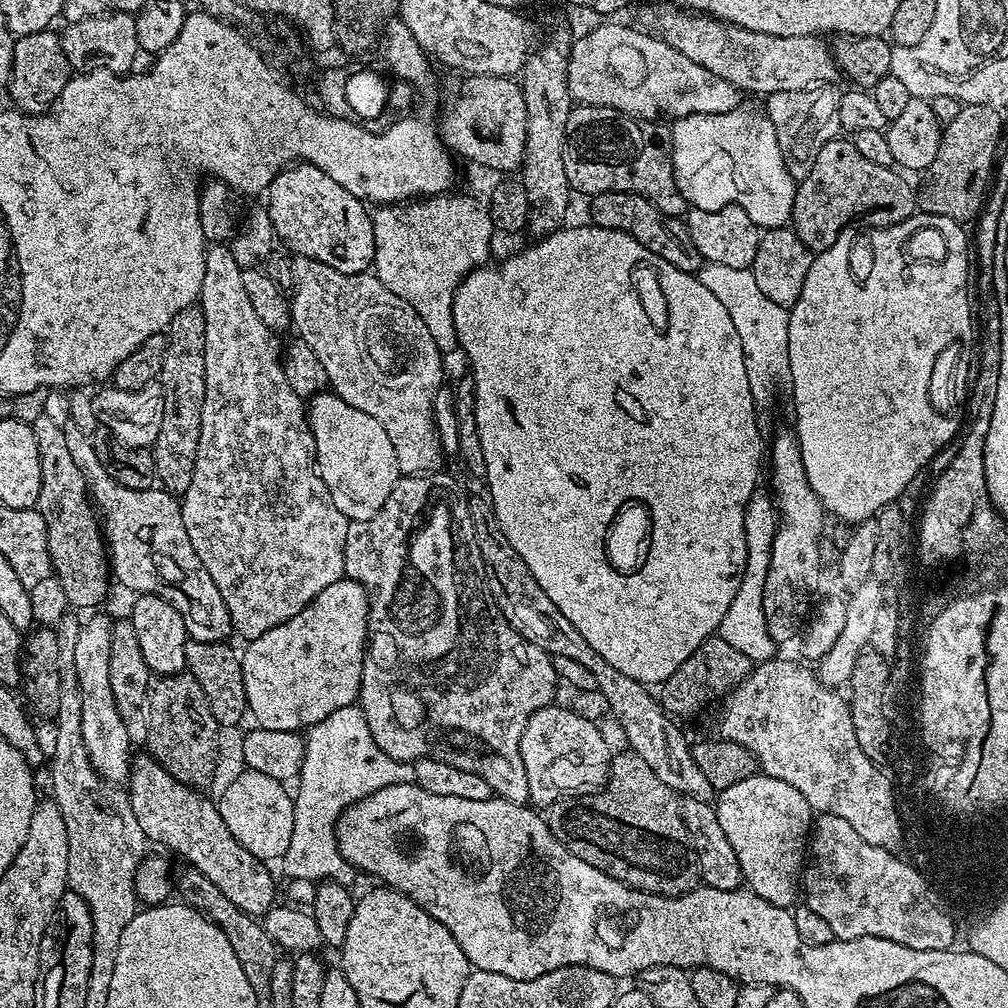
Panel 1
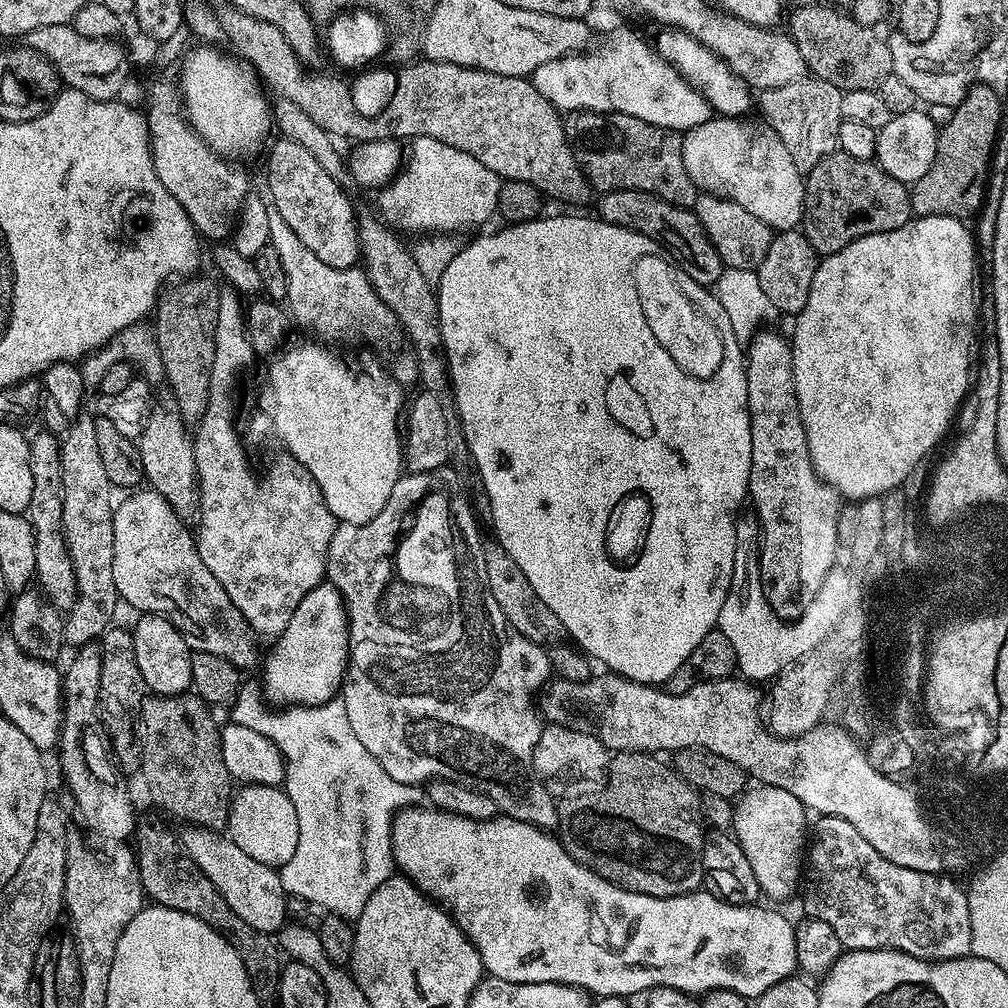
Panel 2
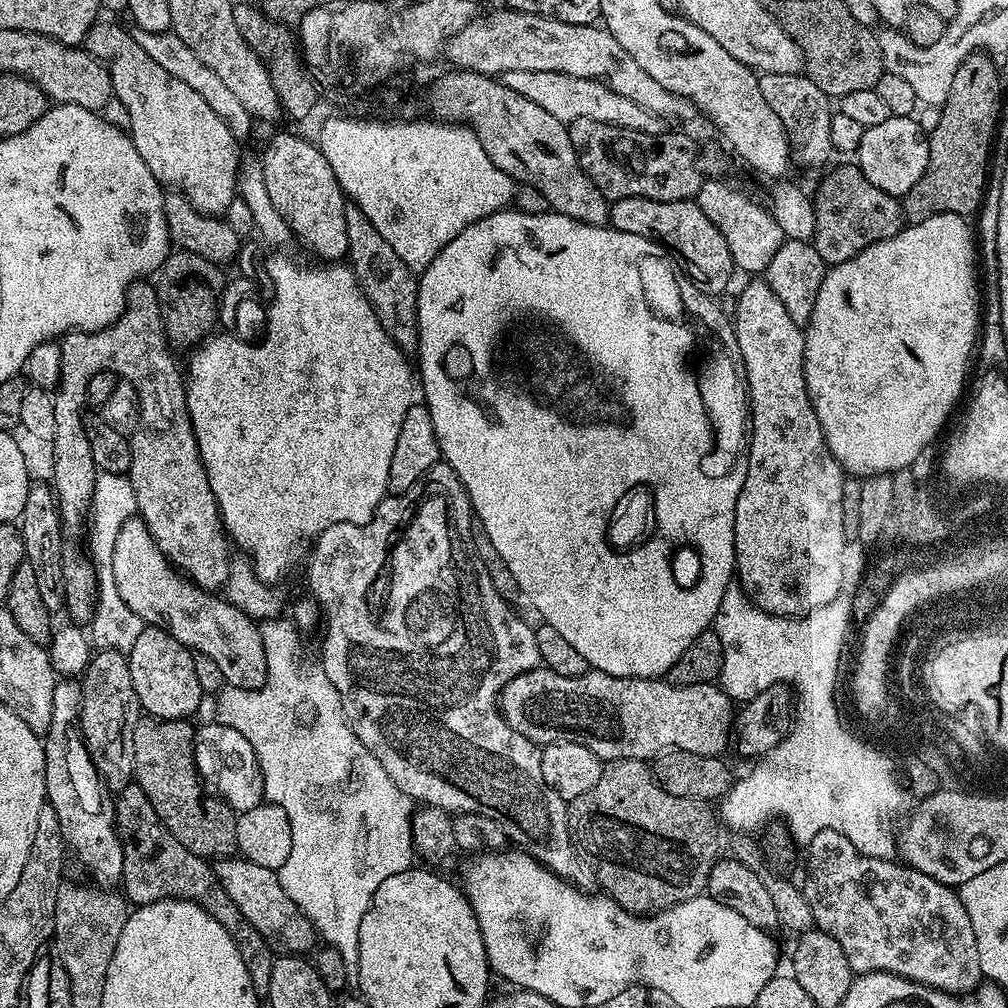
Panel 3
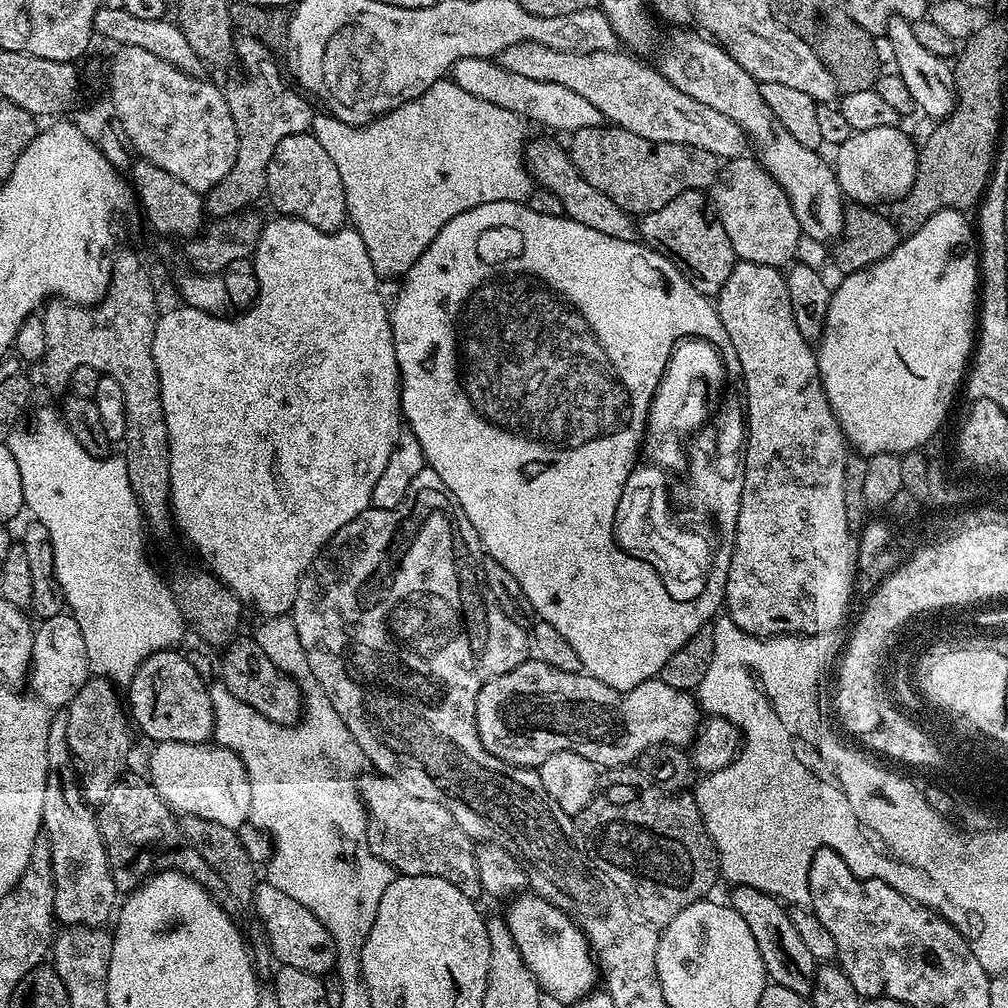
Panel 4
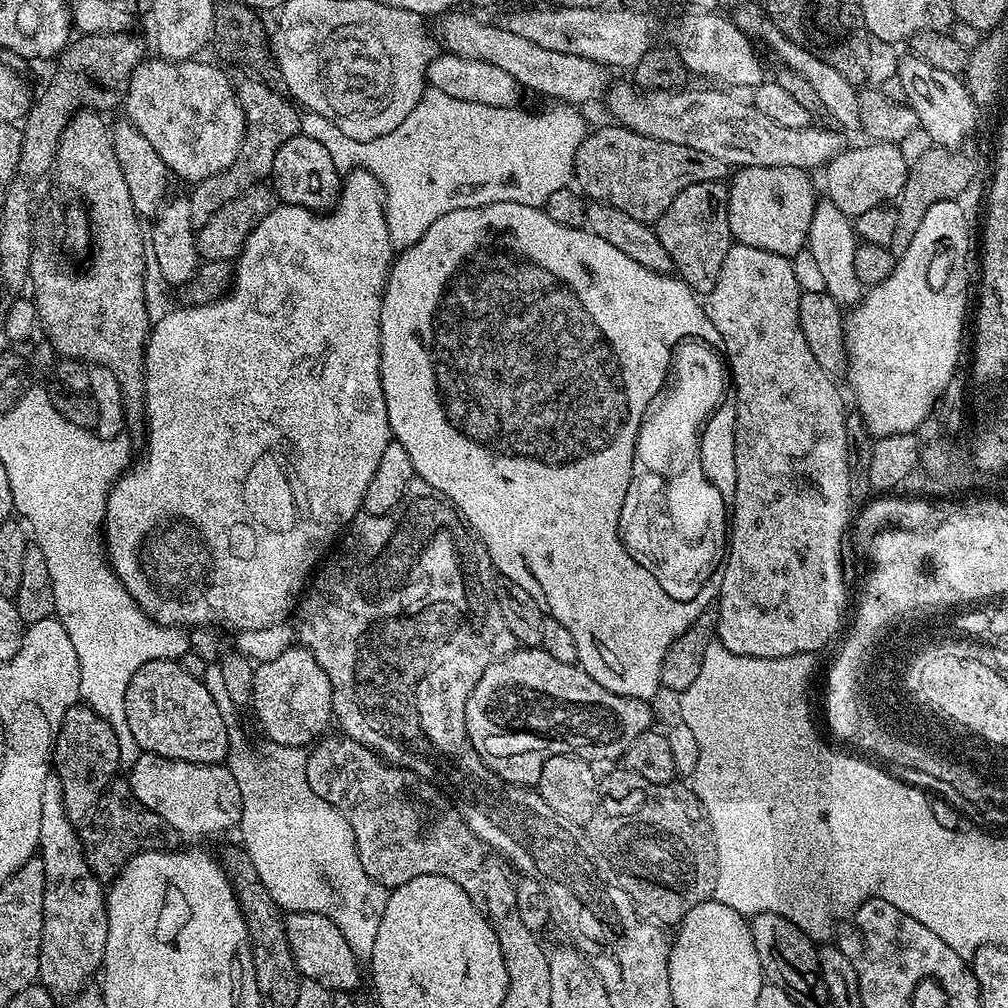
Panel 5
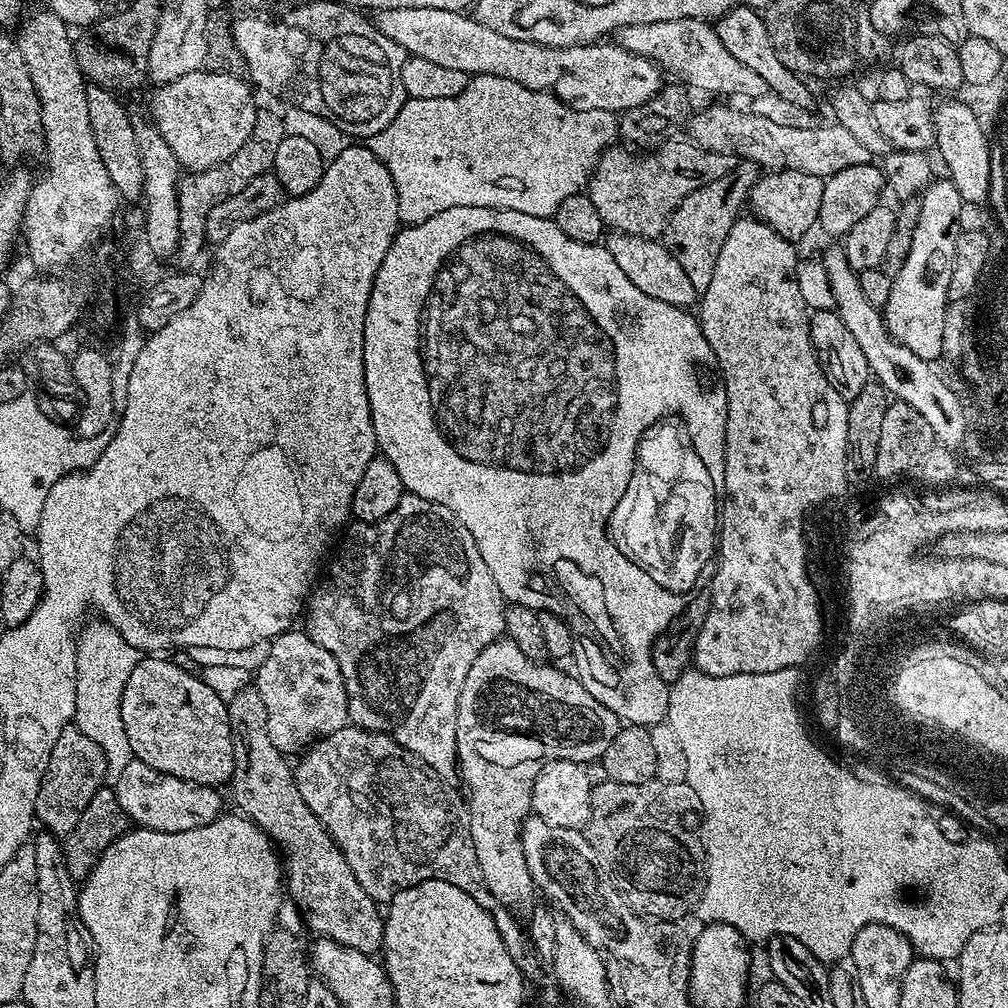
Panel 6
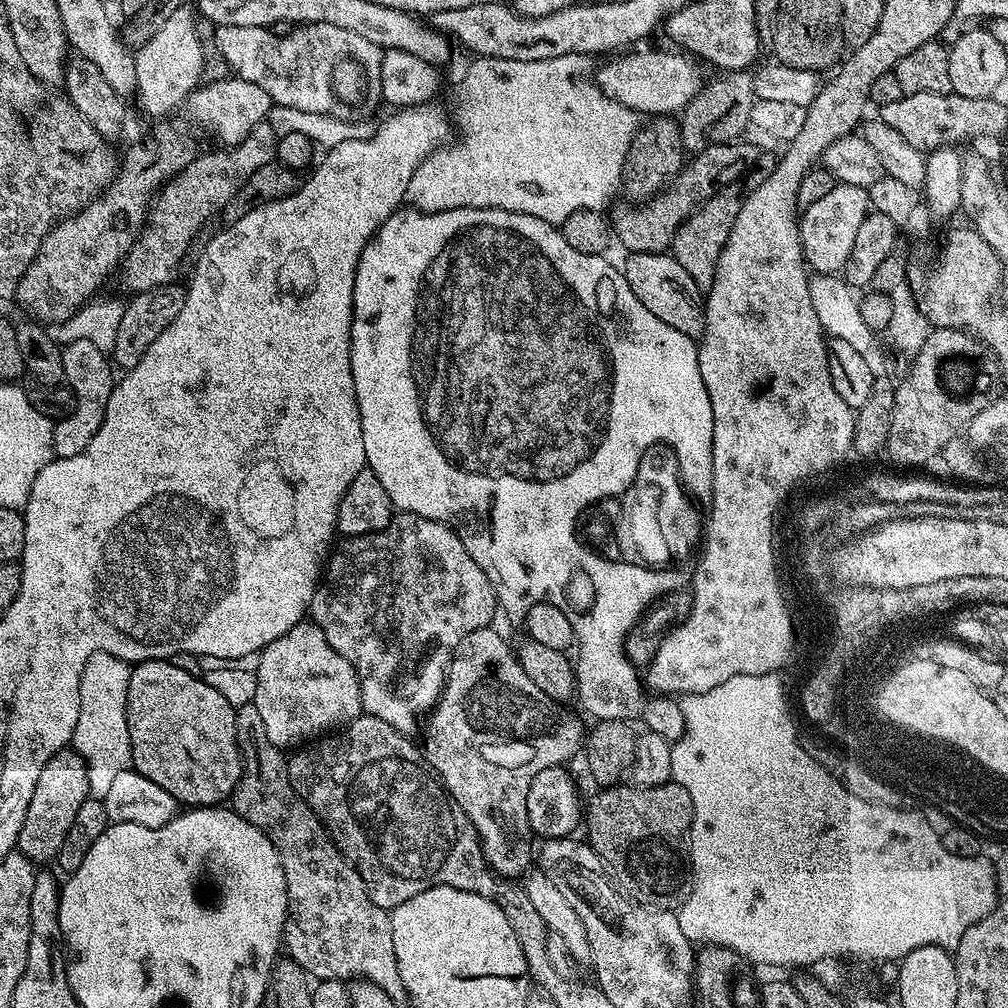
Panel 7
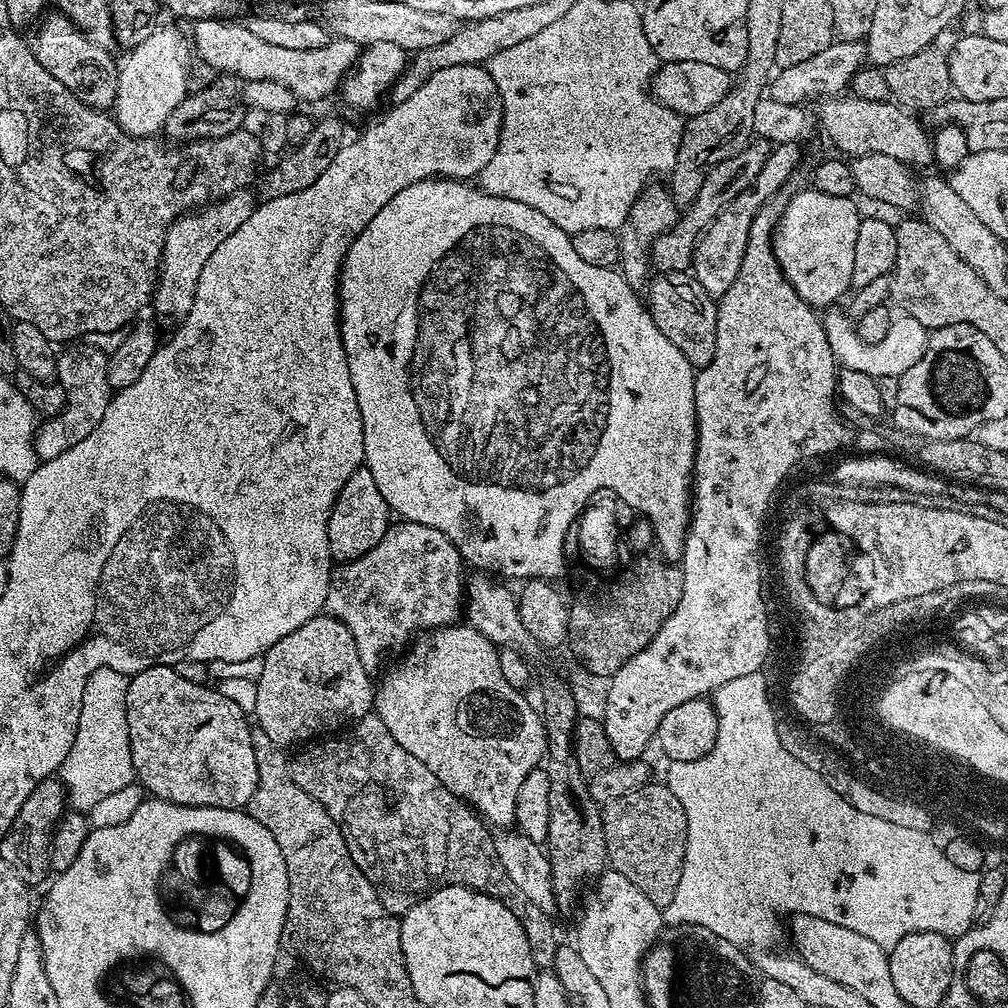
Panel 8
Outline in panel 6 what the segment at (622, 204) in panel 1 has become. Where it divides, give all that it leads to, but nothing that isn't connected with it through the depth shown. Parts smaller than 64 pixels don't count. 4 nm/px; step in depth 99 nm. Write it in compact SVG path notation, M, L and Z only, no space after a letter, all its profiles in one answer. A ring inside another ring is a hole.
M740 160L722 178L694 190L694 194L686 194L682 202L672 212L665 228L662 243L669 252L678 258L682 270L686 270L686 278L694 286L697 294L702 294L706 286L710 286L710 278L714 278L714 265L718 262L718 254L722 251L722 242L726 242L726 234L730 234L730 226L741 215L740 207L745 207L752 187L760 181L762 169L752 160Z

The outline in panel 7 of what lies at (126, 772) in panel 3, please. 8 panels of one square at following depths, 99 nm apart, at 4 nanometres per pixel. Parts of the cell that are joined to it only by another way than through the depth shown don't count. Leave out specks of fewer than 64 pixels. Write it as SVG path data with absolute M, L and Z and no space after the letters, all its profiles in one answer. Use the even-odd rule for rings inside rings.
M71 747L56 752L54 758L42 766L42 774L38 774L38 783L34 785L34 794L26 810L26 822L22 822L15 851L36 866L47 865L44 864L47 860L55 861L62 850L62 842L66 842L70 826L74 826L74 818L78 818L82 802L89 799L88 764Z

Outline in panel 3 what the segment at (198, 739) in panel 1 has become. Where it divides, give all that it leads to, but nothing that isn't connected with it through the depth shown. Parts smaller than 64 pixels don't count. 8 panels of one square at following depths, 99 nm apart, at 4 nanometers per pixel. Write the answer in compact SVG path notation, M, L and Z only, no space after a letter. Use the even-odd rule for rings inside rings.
M141 718L134 726L134 773L135 783L142 790L146 790L146 798L150 798L150 806L158 814L158 818L194 854L205 858L232 858L237 855L236 843L238 835L236 821L238 813L225 801L215 795L206 793L200 774L197 772L195 758L193 756L193 725L190 726L187 719L182 720L158 720L155 718Z

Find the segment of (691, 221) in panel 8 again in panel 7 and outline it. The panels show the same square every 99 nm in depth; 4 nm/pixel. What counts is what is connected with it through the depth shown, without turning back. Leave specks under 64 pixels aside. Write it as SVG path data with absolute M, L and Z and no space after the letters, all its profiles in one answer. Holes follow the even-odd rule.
M744 143L712 144L706 150L695 153L677 173L671 185L657 196L637 204L617 203L611 209L610 223L618 244L620 240L621 246L628 248L629 253L668 252L674 234L680 229L684 219L704 201L710 199L718 189L739 181L759 161L761 149Z

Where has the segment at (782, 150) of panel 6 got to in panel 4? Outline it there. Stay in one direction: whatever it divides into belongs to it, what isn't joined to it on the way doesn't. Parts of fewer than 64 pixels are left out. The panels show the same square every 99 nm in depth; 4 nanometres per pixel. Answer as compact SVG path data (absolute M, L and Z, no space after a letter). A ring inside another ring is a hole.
M514 44L500 53L498 60L506 70L514 74L523 74L526 78L534 78L542 82L558 82L586 98L592 106L598 106L598 110L604 116L609 125L630 130L630 134L638 134L638 138L646 138L650 142L674 142L682 146L698 146L710 154L725 161L732 160L736 156L743 156L749 151L750 141L726 114L718 114L711 106L702 106L690 94L682 94L678 86L674 86L664 75L659 67L643 64L643 59L629 54L627 51L615 52L567 52L566 50L554 50L541 44Z

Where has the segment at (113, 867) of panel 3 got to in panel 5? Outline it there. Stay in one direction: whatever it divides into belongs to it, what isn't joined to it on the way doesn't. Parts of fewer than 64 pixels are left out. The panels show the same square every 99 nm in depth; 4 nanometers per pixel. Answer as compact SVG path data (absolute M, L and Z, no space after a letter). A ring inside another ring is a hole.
M49 774L42 790L42 822L38 830L46 886L44 887L44 917L42 918L42 942L40 943L39 983L43 984L57 998L72 998L89 983L92 975L101 971L106 954L108 933L108 905L106 888L94 873L84 857L84 842L77 825L70 822L62 802L62 786L55 774Z

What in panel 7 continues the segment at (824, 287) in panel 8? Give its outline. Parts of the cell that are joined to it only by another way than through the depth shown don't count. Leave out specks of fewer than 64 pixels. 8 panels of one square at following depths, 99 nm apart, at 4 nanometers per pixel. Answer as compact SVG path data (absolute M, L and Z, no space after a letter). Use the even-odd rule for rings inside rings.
M837 183L830 190L830 194L822 194L818 202L807 205L803 211L798 223L800 245L804 248L807 267L816 274L839 273L846 258L850 258L850 249L854 247L858 226L862 226L870 211L868 189Z

